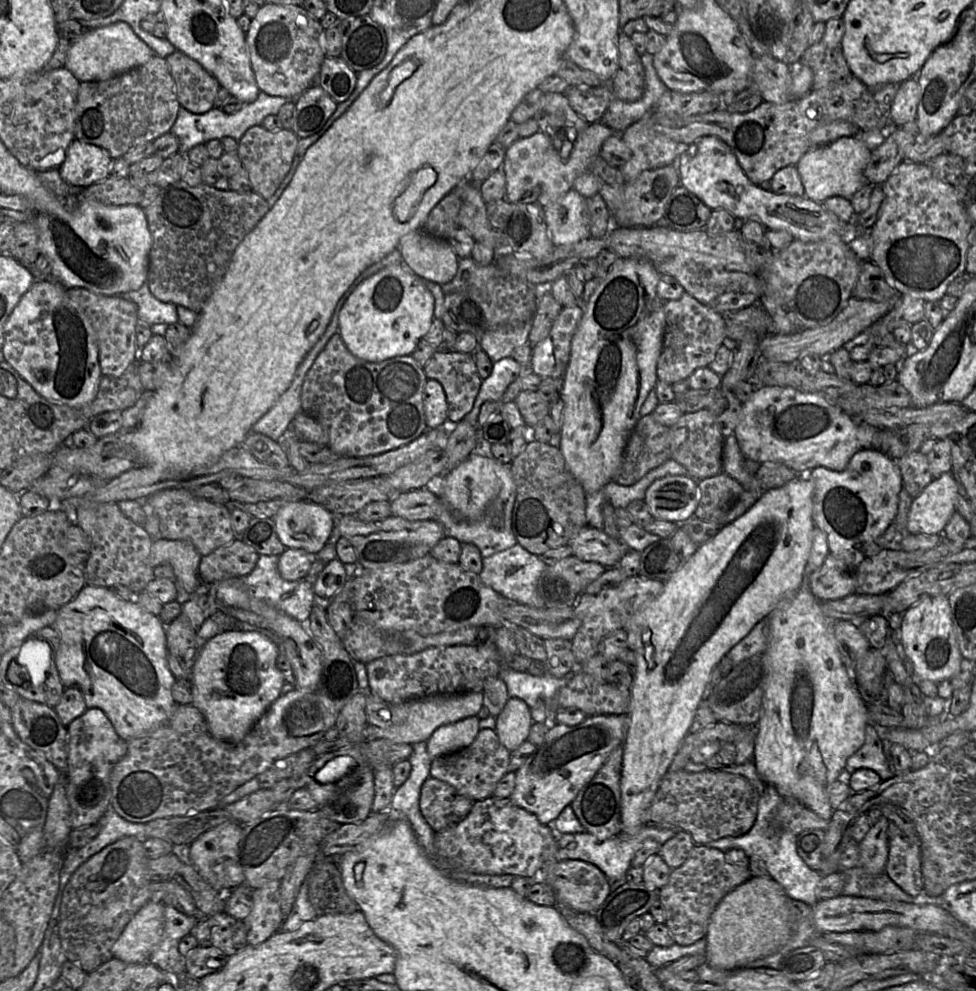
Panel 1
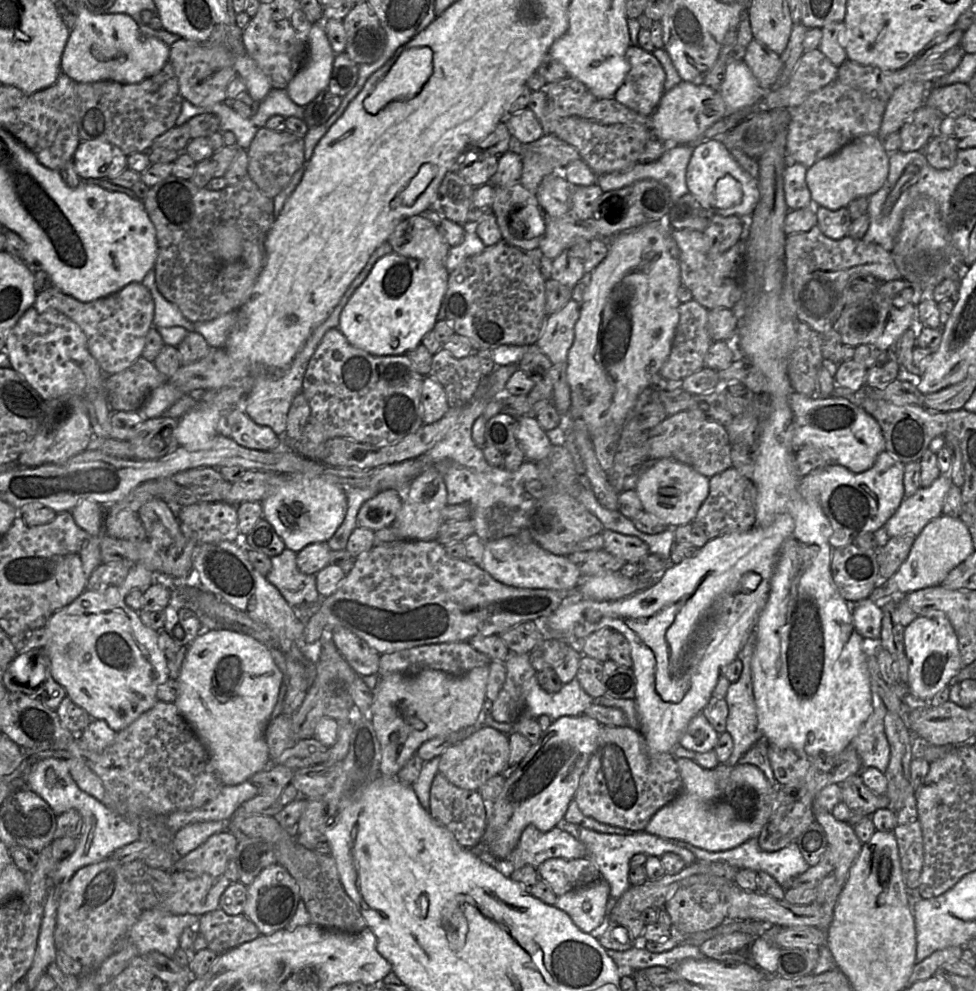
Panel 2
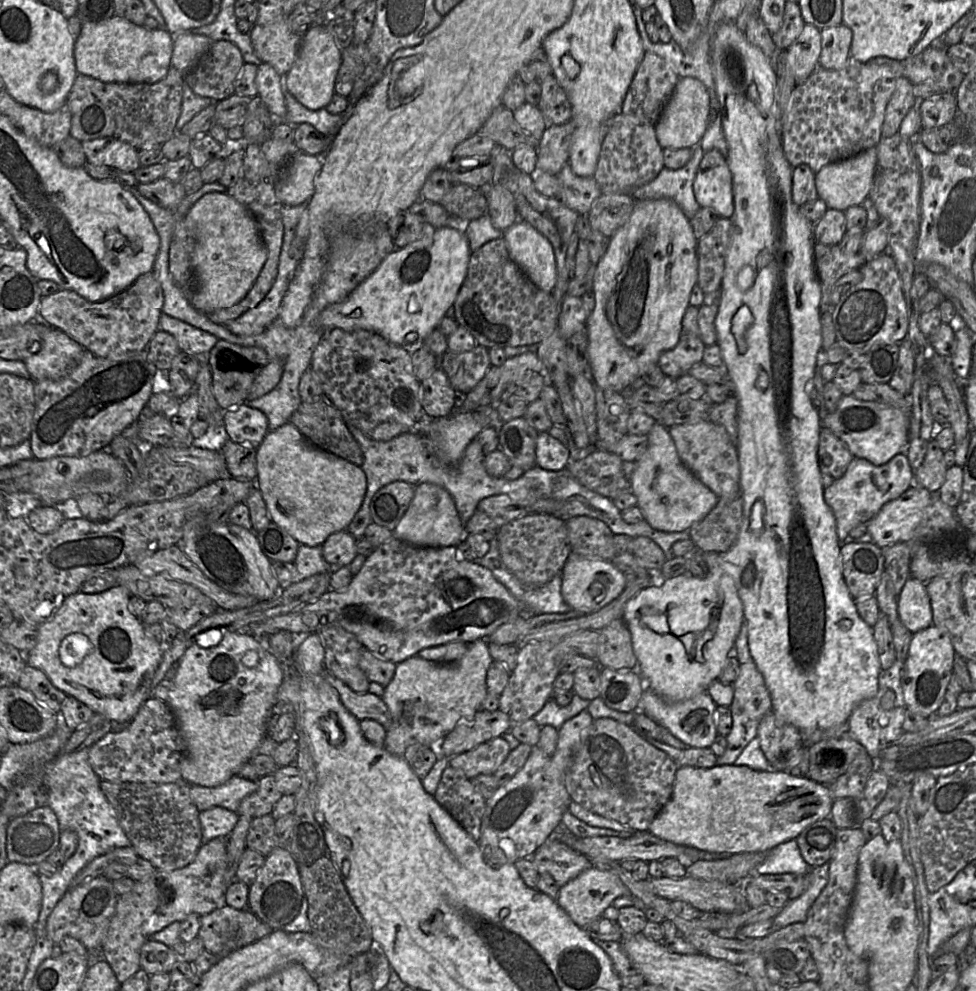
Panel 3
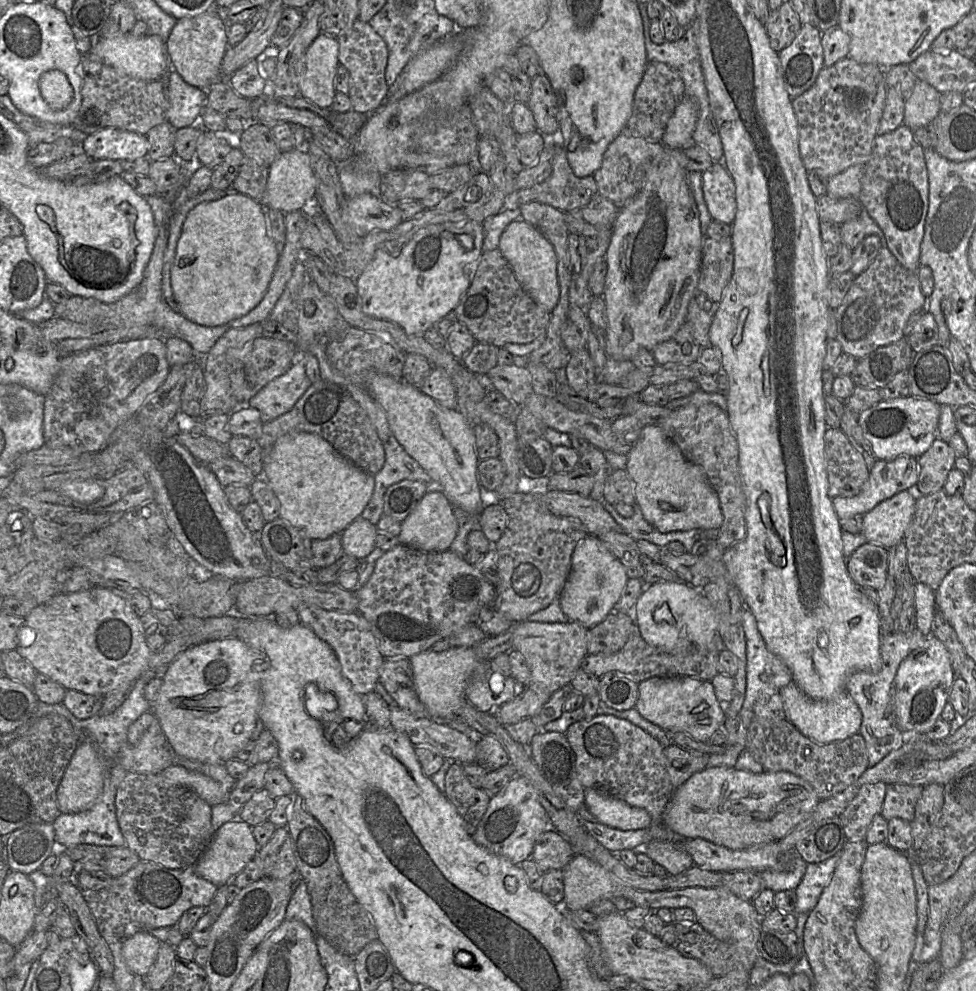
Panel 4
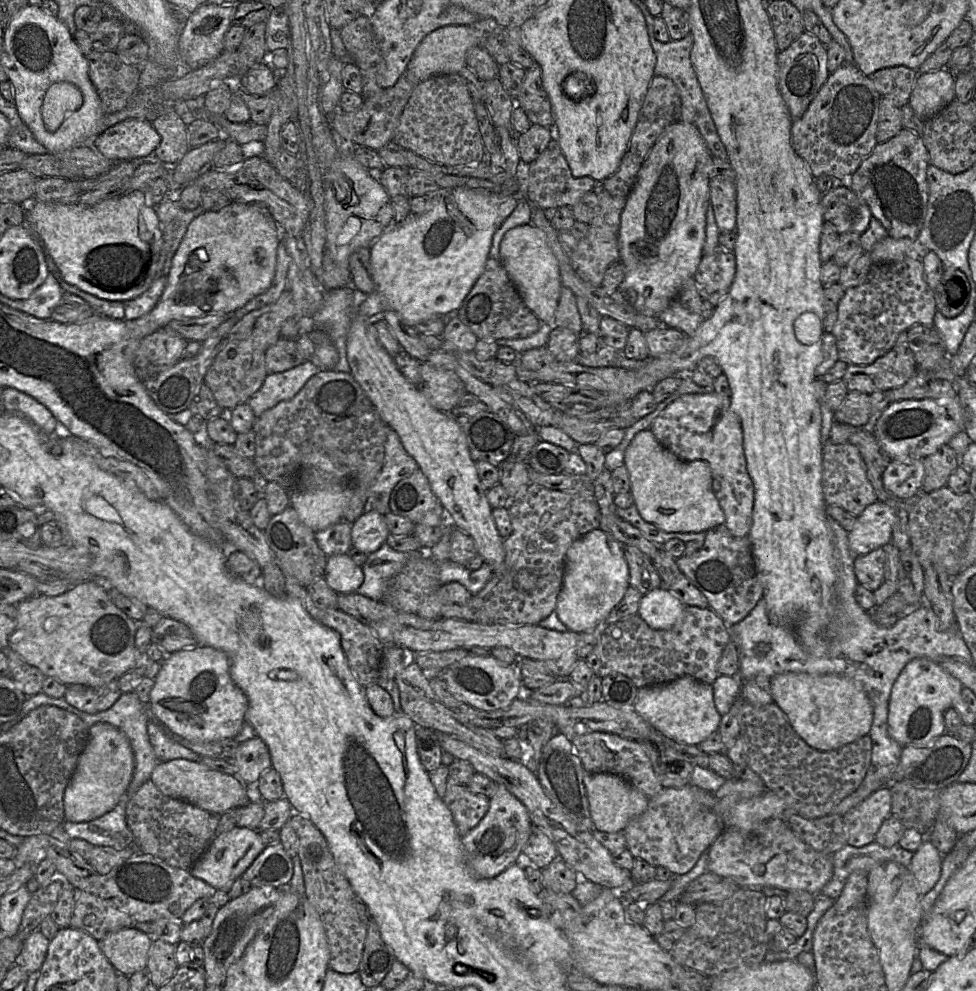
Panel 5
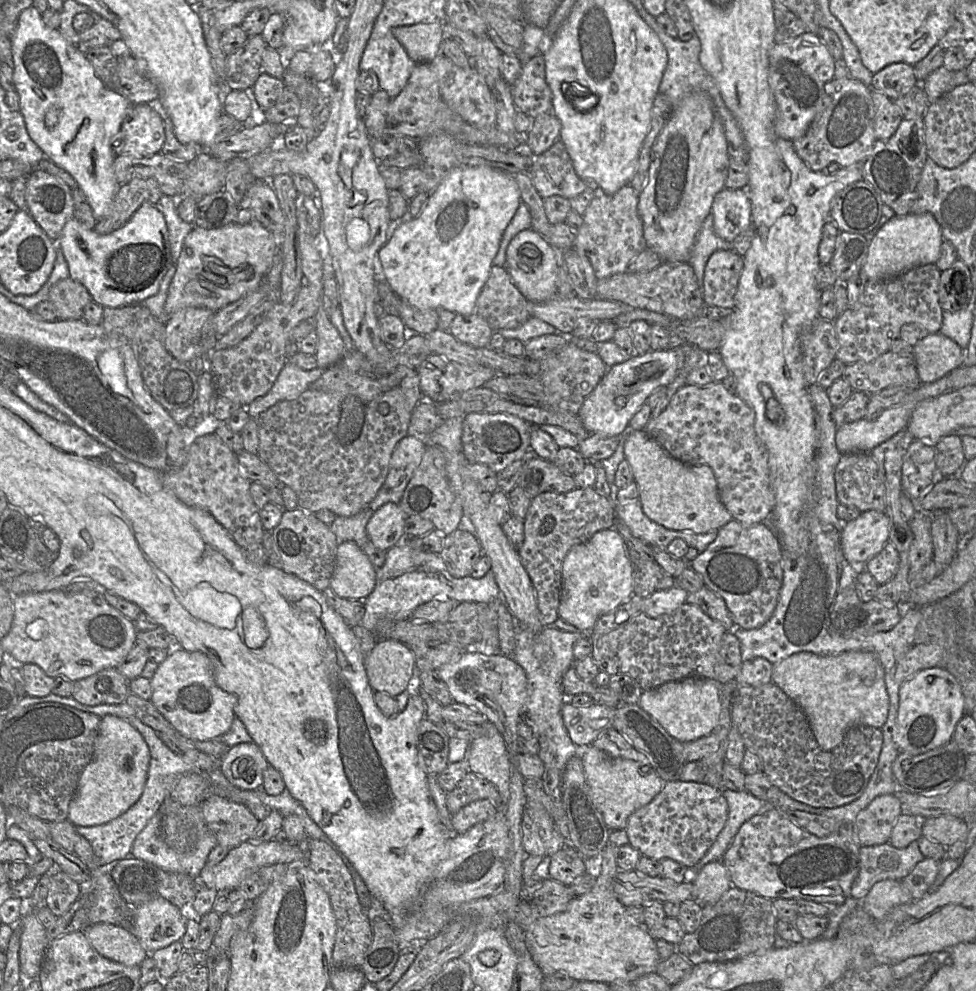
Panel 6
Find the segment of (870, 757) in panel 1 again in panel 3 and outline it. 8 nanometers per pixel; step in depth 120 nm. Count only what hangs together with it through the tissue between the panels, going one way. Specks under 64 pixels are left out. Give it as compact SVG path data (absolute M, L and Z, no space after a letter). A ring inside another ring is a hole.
M896 658L890 668L881 670L877 694L859 703L848 720L847 734L864 746L874 760L878 758L882 750L895 742L904 732L903 722L906 710L902 685L904 664L904 660Z

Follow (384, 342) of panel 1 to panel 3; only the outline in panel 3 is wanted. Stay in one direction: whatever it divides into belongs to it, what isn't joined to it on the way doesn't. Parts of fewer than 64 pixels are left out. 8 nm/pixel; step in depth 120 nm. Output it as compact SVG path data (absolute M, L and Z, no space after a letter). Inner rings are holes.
M442 227L436 229L434 234L429 237L422 237L421 239L405 246L402 248L396 248L391 253L389 253L378 265L378 267L365 279L363 280L343 301L332 304L326 307L320 315L321 326L327 331L332 328L340 328L344 331L357 331L365 330L370 333L377 334L383 337L387 342L403 347L410 355L414 351L418 350L424 345L425 339L431 334L433 330L437 328L437 325L441 319L445 316L446 311L453 307L456 300L458 292L465 280L468 262L472 252L470 251L468 239L464 232L458 231L450 227Z

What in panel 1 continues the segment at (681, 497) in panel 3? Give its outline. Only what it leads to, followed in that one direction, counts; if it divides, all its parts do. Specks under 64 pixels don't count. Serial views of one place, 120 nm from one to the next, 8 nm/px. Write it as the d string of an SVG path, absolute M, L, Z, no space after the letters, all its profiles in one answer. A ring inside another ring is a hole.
M684 475L655 480L644 497L653 518L683 524L694 516L699 501L698 482Z

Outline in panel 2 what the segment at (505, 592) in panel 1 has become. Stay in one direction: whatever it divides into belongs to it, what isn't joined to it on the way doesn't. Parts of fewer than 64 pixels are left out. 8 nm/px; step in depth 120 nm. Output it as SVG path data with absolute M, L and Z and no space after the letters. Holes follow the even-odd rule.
M517 536L485 542L479 566L498 582L516 588L569 590L576 587L581 579L578 565L568 556L548 552L536 542L523 543Z

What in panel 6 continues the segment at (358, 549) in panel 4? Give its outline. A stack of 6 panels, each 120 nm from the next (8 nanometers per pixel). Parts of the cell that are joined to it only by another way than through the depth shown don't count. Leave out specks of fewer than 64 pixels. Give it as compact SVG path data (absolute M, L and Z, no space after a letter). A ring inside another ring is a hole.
M388 502L376 509L369 519L366 532L373 545L387 551L405 539L405 517L399 504Z

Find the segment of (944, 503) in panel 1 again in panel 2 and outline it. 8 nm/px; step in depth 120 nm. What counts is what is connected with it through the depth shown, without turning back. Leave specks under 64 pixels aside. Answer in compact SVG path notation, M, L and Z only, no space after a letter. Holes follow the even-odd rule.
M940 475L930 486L920 487L912 496L904 497L883 526L889 537L916 537L932 519L943 514L944 497L951 485L948 477Z

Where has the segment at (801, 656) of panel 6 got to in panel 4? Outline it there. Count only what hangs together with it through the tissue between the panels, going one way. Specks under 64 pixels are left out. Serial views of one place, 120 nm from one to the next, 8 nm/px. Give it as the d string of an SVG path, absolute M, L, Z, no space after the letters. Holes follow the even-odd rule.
M791 681L781 690L786 708L786 718L807 738L819 744L842 741L859 733L862 713L857 703L843 690L835 697L816 701L809 698L795 682Z

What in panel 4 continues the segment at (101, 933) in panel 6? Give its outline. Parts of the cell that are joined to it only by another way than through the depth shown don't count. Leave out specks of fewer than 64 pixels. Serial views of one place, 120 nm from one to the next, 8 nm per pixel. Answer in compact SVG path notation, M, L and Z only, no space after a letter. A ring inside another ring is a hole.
M139 931L123 944L122 954L134 975L147 975L155 963L161 941L148 931Z

